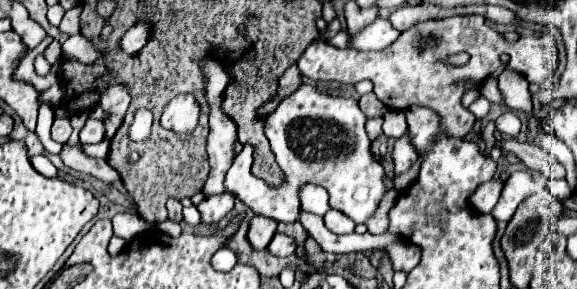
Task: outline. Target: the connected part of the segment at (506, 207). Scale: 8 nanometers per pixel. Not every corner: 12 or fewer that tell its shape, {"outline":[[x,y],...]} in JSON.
{"outline":[[529,170],[513,172],[493,208],[495,220],[509,220],[537,190]]}

